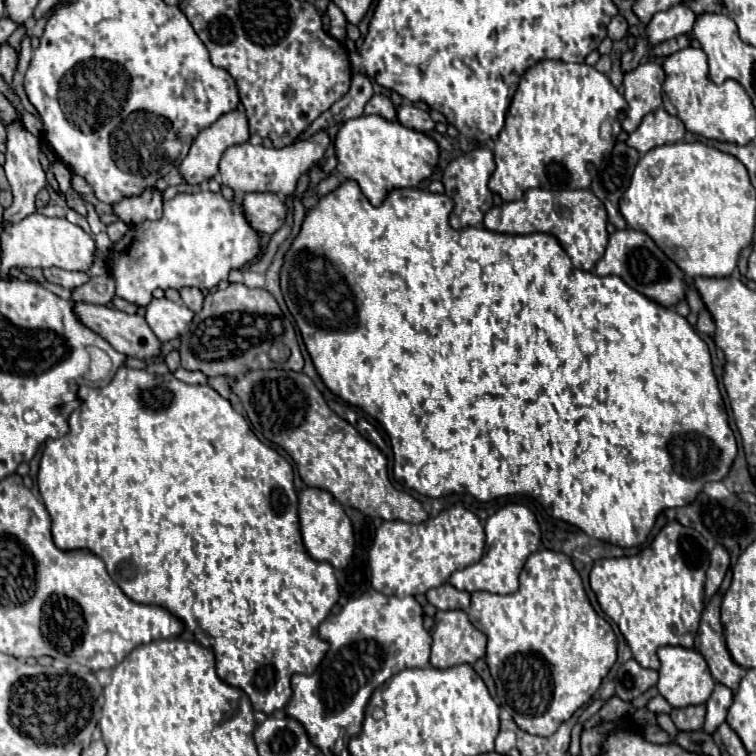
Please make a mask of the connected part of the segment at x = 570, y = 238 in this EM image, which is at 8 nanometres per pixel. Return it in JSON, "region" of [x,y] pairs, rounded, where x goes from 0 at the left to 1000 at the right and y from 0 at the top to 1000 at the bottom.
{"region":[[[718,249],[697,251],[689,265],[652,272],[639,291],[642,302],[665,310],[705,310],[721,307],[734,312],[755,347],[766,357],[784,357],[803,325],[803,280],[782,251],[742,251],[726,254]]]}

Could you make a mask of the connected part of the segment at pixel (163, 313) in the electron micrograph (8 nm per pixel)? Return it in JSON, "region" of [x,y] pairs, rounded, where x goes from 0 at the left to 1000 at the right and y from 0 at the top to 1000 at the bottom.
{"region":[[[202,394],[194,405],[194,429],[200,431],[200,437],[205,439],[205,444],[213,452],[229,450],[231,444],[237,444],[255,421],[255,413],[247,405],[231,402],[221,394]]]}

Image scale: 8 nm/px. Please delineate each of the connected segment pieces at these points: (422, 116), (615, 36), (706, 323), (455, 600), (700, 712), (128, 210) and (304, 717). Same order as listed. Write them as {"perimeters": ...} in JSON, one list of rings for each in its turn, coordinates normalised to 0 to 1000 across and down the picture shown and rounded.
{"perimeters":[[[[533,138],[528,146],[525,146],[525,159],[538,167],[538,169],[546,169],[552,175],[570,175],[575,169],[575,161],[570,159],[567,148],[552,143],[552,140],[544,140],[544,138]]],[[[817,19],[808,25],[806,34],[803,34],[803,48],[811,54],[821,53],[829,45],[831,38],[829,28]]],[[[930,407],[927,413],[925,413],[925,423],[922,423],[922,437],[925,439],[933,439],[933,442],[938,442],[938,444],[943,444],[943,437],[946,437],[946,429],[943,429],[943,421],[940,421],[940,415]]],[[[597,772],[570,778],[565,783],[565,794],[578,807],[615,807],[615,804],[620,804],[620,786],[602,780]]],[[[911,934],[903,939],[888,939],[888,952],[901,968],[927,968],[933,952],[933,934]]],[[[208,249],[192,251],[184,262],[165,262],[147,272],[147,280],[165,296],[210,291],[216,286],[216,257]]],[[[496,780],[464,791],[448,812],[438,812],[425,823],[422,836],[427,836],[425,844],[435,849],[438,857],[419,889],[411,894],[390,892],[385,897],[388,921],[377,934],[377,944],[398,955],[409,979],[433,997],[433,987],[443,987],[448,974],[438,966],[454,963],[456,979],[478,966],[485,923],[491,923],[499,907],[528,886],[567,881],[570,841],[560,831],[560,804],[552,794],[509,788]]]]}

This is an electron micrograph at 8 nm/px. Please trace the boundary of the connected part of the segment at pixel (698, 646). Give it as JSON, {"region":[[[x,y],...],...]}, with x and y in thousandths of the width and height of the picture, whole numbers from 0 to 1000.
{"region":[[[946,786],[927,815],[927,831],[925,831],[925,839],[919,841],[919,860],[927,868],[933,868],[933,876],[946,902],[972,915],[980,897],[988,889],[980,881],[975,881],[962,862],[962,854],[956,847],[956,828],[951,823],[951,802],[954,802],[954,786]]]}

